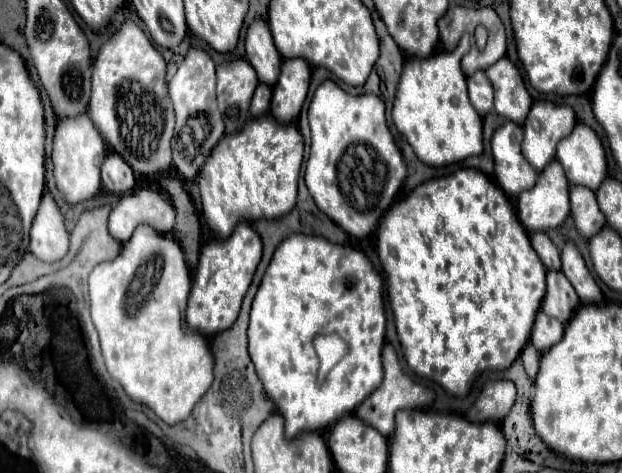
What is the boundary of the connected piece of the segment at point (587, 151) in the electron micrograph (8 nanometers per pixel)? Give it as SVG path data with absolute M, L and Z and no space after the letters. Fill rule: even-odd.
M576 124L574 132L558 142L556 160L562 164L572 186L596 190L606 178L606 154L596 132L586 124Z

